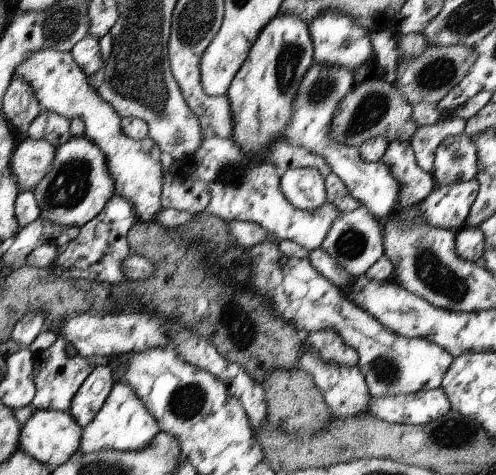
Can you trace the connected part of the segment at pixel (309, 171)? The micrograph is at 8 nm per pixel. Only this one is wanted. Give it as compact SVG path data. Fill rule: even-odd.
M316 168L290 169L281 176L280 190L294 208L312 212L328 202L324 179Z

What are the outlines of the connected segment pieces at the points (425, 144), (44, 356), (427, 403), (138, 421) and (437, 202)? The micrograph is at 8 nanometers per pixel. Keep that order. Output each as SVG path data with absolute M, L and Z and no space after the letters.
M454 117L450 118L450 120L444 120L444 122L416 128L410 142L414 149L418 166L422 170L432 173L436 148L440 146L440 142L447 136L464 134L466 122L466 119Z
M62 336L57 337L50 348L39 353L34 359L33 381L36 392L31 404L35 410L68 411L74 395L95 367L90 364L89 358L84 358L78 353L70 356L67 353L68 340L64 340Z
M438 387L416 394L371 398L370 413L383 421L405 425L425 425L450 412L448 396Z
M124 380L114 383L108 398L104 401L100 412L86 428L82 429L82 440L78 453L88 454L98 450L120 450L120 452L138 452L150 446L154 436L160 432L156 419L148 412L148 408L141 404L136 392Z
M476 178L450 186L435 185L434 190L420 202L420 218L434 228L457 232L464 226L470 208L479 191Z

